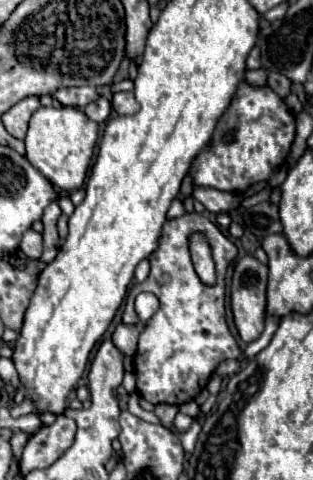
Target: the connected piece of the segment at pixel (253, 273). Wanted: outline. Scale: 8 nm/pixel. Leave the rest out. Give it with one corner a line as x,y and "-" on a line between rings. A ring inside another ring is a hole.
256,257
238,259
230,285
230,307
242,341
250,343
264,331
268,267

